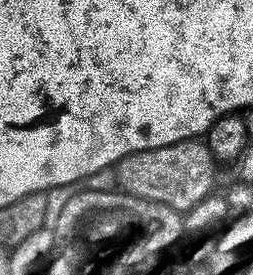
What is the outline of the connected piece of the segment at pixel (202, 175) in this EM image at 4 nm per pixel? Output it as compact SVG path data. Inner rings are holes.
M205 140L181 141L168 147L156 147L148 151L136 151L116 166L116 185L123 193L130 193L140 199L164 203L178 213L185 215L200 199L215 192L214 180L217 179L216 162L206 146Z

